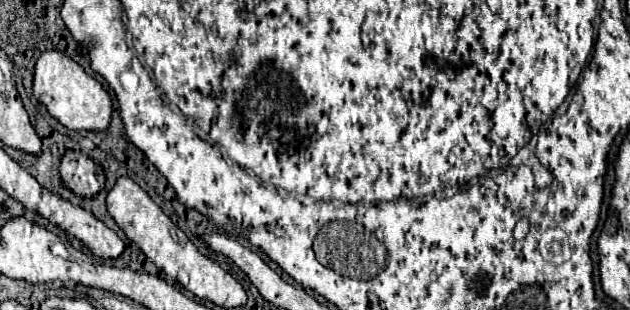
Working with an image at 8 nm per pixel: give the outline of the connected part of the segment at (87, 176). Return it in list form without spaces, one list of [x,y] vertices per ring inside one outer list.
[[[65,151],[59,173],[65,187],[81,197],[95,197],[105,185],[103,167],[81,151]]]

